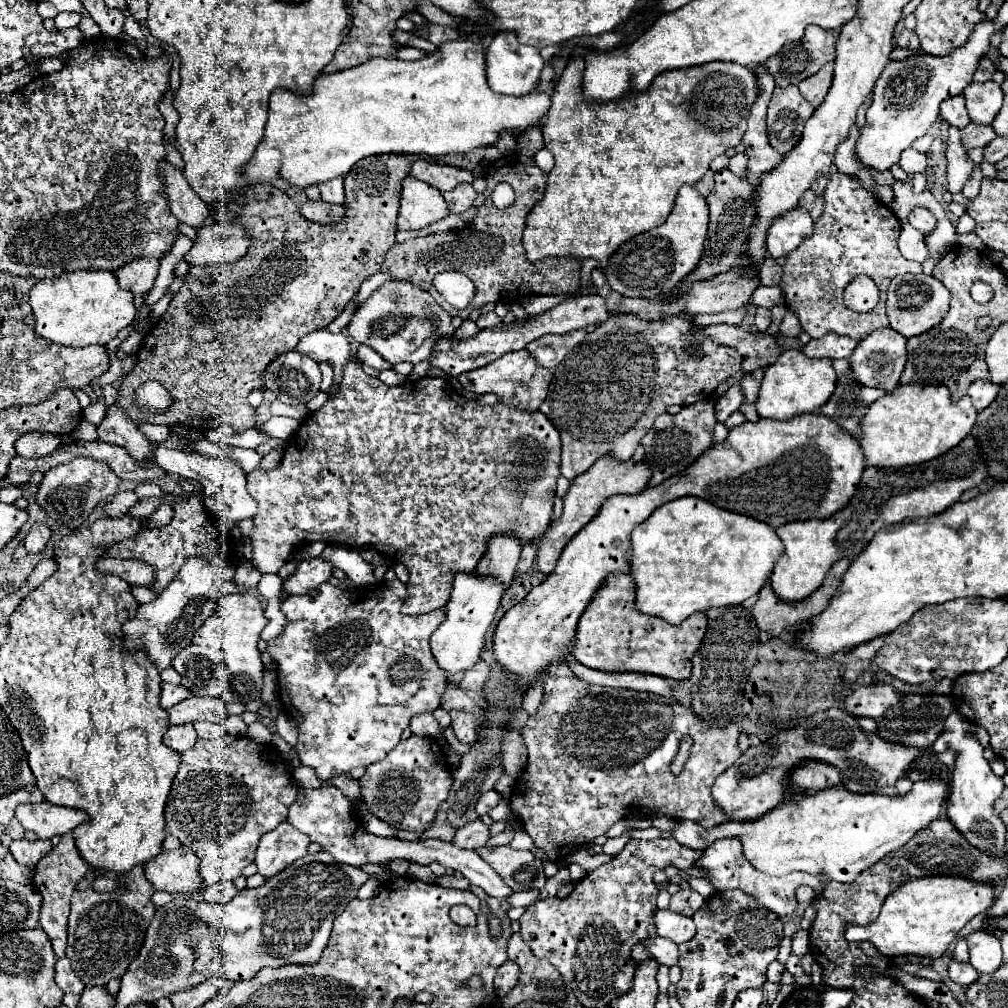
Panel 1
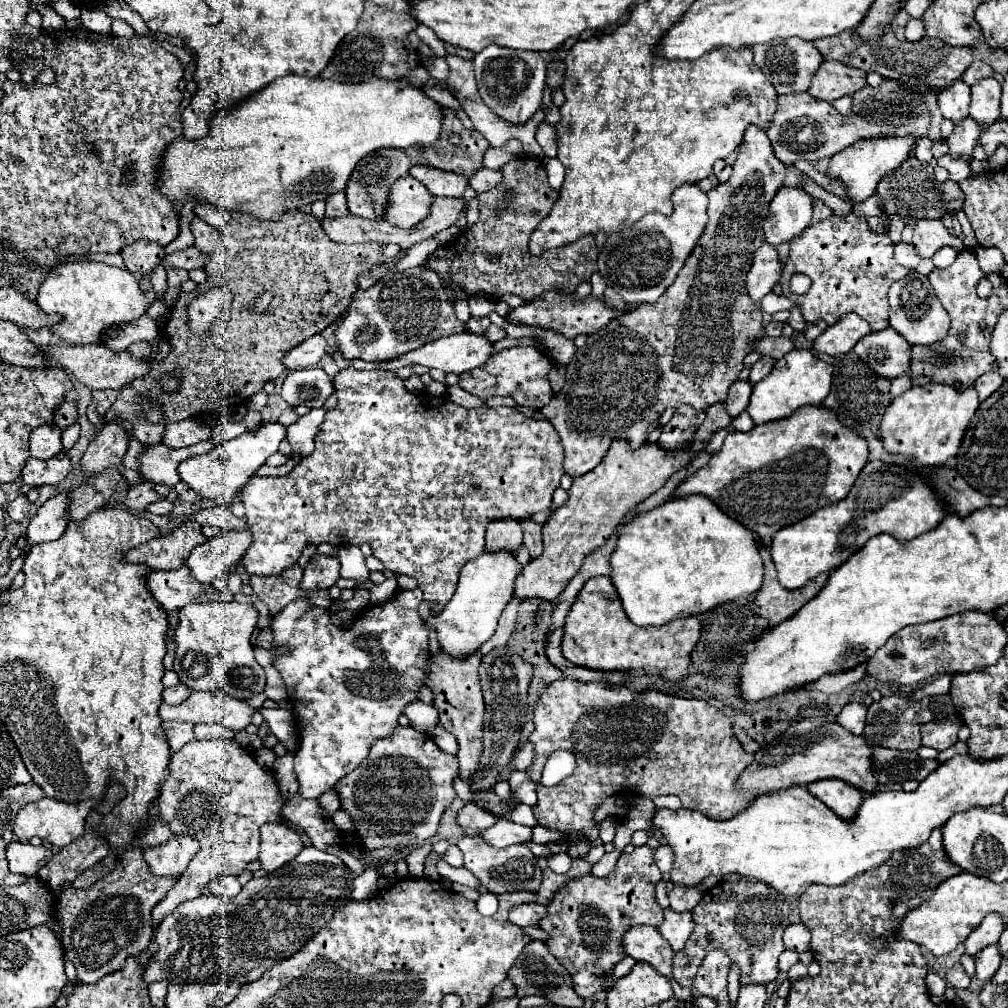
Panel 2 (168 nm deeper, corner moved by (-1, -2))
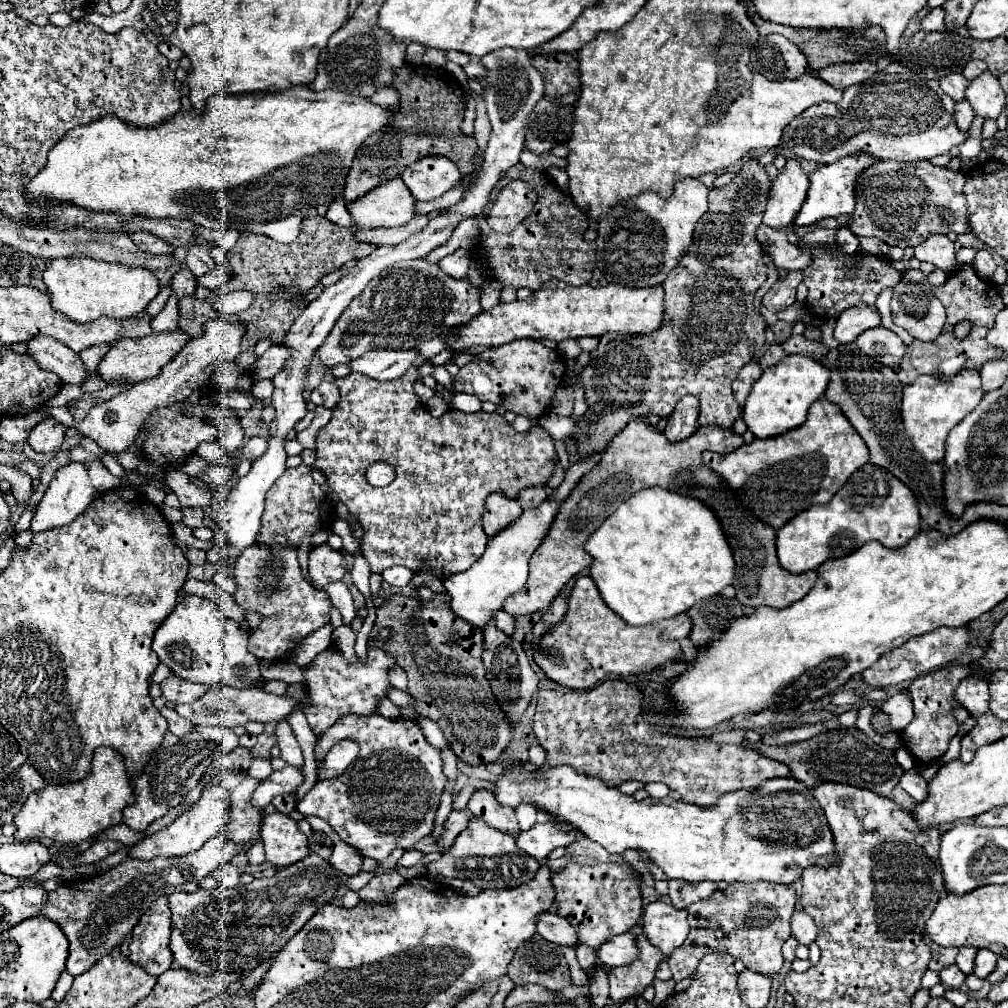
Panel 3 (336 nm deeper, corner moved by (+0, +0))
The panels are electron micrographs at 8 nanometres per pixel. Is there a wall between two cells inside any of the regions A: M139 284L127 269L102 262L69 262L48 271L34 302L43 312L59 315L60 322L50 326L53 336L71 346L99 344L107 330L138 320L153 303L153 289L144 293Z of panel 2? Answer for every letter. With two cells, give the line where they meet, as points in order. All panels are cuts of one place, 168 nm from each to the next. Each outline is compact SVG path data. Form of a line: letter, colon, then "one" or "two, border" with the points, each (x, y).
A: one

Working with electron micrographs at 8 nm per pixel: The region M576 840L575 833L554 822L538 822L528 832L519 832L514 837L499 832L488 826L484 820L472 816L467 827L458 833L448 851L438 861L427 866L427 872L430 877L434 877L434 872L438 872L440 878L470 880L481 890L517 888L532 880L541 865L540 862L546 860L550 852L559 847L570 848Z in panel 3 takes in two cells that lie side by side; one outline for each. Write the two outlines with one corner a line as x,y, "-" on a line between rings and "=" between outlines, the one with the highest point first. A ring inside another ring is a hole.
472,816
448,851
438,861
427,866
427,872
430,877
434,877
434,872
438,872
440,878
470,880
481,890
507,890
532,880
540,865
539,861
518,848
514,836
499,832
488,826
484,820
=
538,822
528,832
519,832
515,838
518,848
539,862
546,860
555,848
570,848
577,840
575,833
554,822

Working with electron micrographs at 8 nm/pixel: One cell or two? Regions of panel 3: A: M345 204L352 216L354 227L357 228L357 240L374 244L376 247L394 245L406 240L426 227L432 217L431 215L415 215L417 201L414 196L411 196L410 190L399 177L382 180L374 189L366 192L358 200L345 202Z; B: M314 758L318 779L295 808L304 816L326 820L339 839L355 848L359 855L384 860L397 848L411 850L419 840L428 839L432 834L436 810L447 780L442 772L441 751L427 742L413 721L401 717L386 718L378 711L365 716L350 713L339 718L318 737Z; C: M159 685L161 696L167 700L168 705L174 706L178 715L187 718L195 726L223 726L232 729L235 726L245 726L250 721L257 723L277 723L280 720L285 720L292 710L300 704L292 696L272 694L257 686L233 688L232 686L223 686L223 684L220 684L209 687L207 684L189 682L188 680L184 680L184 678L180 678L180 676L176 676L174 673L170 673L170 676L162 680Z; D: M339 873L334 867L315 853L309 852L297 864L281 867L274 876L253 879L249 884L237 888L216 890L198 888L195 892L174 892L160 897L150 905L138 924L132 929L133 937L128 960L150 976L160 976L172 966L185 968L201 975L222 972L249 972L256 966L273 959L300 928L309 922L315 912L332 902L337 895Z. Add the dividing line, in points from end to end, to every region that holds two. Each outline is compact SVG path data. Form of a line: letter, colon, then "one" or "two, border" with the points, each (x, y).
A: two, border (415, 216), (404, 224), (394, 227), (357, 229)
B: two, border (317, 763), (342, 739), (352, 739), (359, 748), (352, 763), (339, 775), (318, 778)
C: two, border (209, 687), (204, 695), (193, 702), (177, 703), (174, 706)
D: two, border (167, 897), (166, 902), (170, 912), (168, 947), (172, 955), (173, 965)

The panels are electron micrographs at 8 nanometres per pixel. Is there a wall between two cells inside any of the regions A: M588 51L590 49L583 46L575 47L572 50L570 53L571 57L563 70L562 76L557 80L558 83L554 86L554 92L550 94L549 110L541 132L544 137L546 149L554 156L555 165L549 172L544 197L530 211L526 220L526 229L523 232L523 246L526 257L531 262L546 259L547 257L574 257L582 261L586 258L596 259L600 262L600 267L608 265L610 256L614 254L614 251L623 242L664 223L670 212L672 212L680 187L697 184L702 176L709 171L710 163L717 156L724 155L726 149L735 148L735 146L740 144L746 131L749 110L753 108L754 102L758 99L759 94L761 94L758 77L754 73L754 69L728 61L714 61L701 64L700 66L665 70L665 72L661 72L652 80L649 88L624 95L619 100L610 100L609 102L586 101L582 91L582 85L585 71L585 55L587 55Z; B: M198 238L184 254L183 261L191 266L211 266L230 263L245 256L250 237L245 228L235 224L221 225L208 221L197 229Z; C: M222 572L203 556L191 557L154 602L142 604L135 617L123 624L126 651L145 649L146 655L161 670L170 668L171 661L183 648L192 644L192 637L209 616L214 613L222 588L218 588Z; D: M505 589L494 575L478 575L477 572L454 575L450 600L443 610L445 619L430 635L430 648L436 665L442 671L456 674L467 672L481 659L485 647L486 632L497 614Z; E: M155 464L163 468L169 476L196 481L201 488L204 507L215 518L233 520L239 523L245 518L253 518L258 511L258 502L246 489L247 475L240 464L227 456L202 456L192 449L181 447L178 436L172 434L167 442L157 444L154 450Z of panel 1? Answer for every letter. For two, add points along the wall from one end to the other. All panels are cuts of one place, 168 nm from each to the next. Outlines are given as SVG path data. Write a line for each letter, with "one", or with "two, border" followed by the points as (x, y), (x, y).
A: one
B: one
C: one
D: one
E: one

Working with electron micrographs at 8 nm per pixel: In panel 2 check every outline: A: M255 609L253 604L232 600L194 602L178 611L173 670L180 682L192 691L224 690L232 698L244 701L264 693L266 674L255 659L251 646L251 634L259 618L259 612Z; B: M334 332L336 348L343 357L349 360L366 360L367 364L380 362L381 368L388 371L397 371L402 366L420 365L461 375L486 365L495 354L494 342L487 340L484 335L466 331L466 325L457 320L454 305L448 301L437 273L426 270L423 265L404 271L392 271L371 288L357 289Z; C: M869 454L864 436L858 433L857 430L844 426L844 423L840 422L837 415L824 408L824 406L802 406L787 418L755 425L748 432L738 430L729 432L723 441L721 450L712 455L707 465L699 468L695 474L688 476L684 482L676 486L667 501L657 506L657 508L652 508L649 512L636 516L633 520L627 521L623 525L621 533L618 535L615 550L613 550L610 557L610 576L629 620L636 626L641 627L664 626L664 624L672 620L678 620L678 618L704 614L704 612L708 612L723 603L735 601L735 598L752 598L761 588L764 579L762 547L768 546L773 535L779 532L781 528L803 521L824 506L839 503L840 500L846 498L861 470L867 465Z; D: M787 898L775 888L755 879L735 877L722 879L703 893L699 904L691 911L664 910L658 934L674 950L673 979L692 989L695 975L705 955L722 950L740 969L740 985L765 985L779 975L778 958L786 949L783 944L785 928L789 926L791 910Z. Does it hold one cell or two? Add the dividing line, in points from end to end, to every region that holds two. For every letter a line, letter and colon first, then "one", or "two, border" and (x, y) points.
A: one
B: two, border (465, 331), (441, 335), (425, 345), (421, 345), (381, 364)
C: two, border (671, 497), (701, 493), (730, 517), (751, 529), (767, 545)
D: two, border (690, 911), (689, 913), (693, 920), (692, 932), (682, 948), (675, 952)

